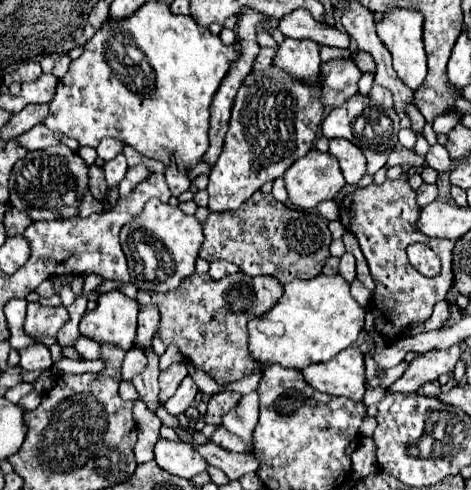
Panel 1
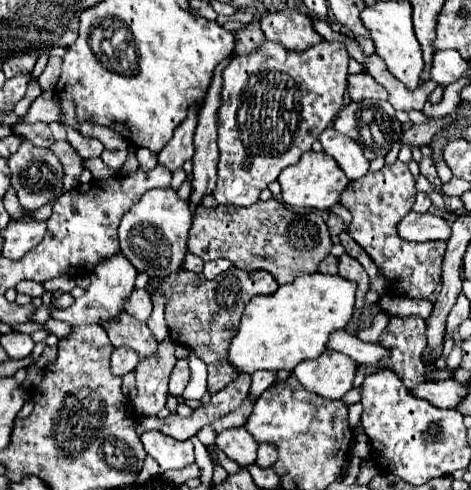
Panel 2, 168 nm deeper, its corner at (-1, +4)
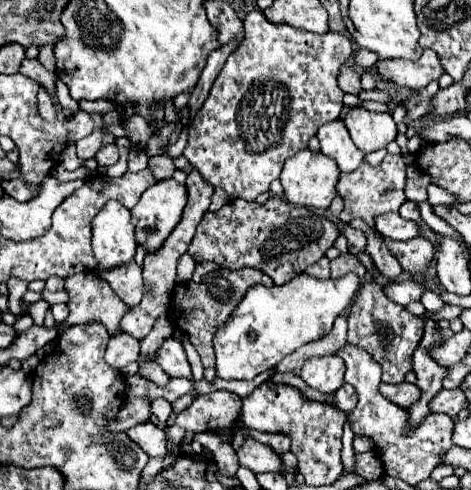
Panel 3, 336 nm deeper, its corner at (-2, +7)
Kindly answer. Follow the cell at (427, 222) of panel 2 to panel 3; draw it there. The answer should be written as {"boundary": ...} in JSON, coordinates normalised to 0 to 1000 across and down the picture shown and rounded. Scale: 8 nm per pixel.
{"boundary":[[[813,435],[796,447],[796,467],[822,488],[864,492],[890,480],[890,467],[877,451],[860,451],[847,435]]]}

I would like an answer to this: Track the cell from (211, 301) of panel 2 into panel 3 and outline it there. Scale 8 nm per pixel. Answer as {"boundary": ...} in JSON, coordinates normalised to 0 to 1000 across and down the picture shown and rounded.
{"boundary":[[[456,549],[448,557],[439,557],[439,565],[431,565],[427,578],[384,578],[372,586],[367,594],[367,610],[359,622],[359,651],[363,659],[384,671],[397,676],[406,704],[418,712],[418,720],[427,724],[431,749],[435,749],[435,773],[452,778],[456,773],[456,724],[452,724],[452,684],[456,676],[482,655],[482,647],[495,639],[499,622],[507,618],[507,610],[520,602],[520,594],[537,582],[563,582],[575,586],[580,573],[575,565],[567,565],[558,553],[550,549],[503,549],[503,553],[482,553],[482,549]]]}

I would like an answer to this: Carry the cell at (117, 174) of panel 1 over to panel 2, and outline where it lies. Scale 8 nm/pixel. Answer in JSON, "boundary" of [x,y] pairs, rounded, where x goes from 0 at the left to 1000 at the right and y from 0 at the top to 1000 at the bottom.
{"boundary":[[[221,306],[217,310],[217,327],[221,327],[221,335],[229,339],[229,343],[238,343],[238,347],[259,347],[259,339],[263,339],[263,331],[268,331],[268,306]]]}

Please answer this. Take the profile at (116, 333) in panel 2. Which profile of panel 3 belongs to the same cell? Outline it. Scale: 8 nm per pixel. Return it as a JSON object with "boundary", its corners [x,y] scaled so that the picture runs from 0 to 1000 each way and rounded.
{"boundary":[[[197,557],[151,561],[138,569],[138,594],[146,598],[146,614],[142,614],[146,647],[125,663],[121,692],[146,665],[185,659],[217,659],[227,667],[231,684],[253,684],[253,655],[270,639],[270,622],[261,622],[261,614],[253,614],[253,606],[244,606],[236,586],[214,565],[202,565]]]}

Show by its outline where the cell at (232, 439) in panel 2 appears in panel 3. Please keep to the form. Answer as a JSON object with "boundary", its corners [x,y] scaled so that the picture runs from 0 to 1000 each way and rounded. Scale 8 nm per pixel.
{"boundary":[[[524,896],[520,908],[503,920],[512,949],[529,953],[537,965],[563,965],[563,961],[580,961],[580,965],[601,965],[601,941],[597,933],[567,908],[546,904],[537,896]]]}

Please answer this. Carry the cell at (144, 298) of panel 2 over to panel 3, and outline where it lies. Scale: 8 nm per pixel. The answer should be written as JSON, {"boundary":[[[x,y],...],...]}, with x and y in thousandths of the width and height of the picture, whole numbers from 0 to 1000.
{"boundary":[[[287,533],[270,541],[253,541],[253,549],[227,549],[219,569],[231,586],[248,598],[248,606],[270,622],[291,622],[304,602],[304,573],[299,573],[299,545]]]}

